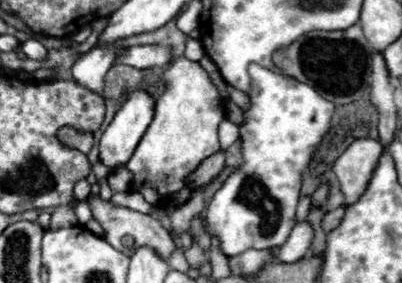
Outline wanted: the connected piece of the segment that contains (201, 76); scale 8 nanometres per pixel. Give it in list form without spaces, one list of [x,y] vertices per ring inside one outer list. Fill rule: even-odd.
[[[186,58],[174,60],[164,72],[164,80],[166,92],[156,102],[154,120],[126,164],[134,176],[132,188],[152,206],[172,196],[172,192],[180,192],[186,186],[186,178],[200,166],[200,162],[220,150],[218,126],[226,118],[224,100],[198,62]]]

